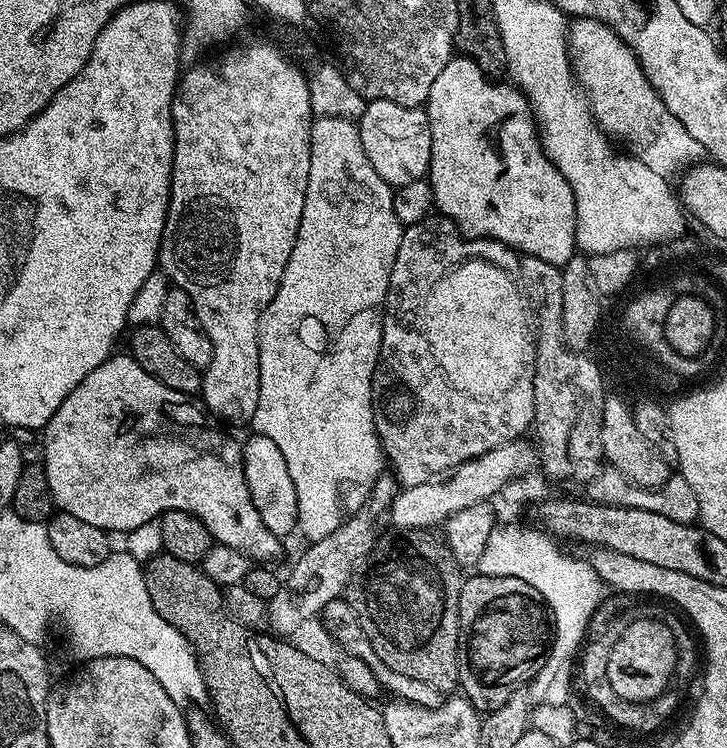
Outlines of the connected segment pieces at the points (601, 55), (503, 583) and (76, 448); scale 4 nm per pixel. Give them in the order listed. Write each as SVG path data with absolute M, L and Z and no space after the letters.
M582 16L571 21L567 37L572 70L586 97L586 106L601 132L617 141L620 139L628 147L627 155L665 178L679 177L705 159L704 147L690 138L686 126L666 110L666 102L650 86L636 55L610 26Z
M472 574L460 586L459 691L476 711L498 710L515 691L531 684L550 651L554 629L548 605L522 578Z
M113 354L106 362L102 362L102 366L98 366L98 370L90 370L90 374L86 374L86 378L82 382L78 382L78 386L74 386L74 390L70 390L70 398L66 398L66 402L62 402L62 406L58 406L54 418L50 418L48 425L42 429L42 436L44 436L42 463L46 478L50 482L53 505L59 511L74 514L74 518L82 518L82 522L90 522L90 526L98 526L103 532L109 534L115 534L115 532L127 534L130 530L163 516L165 512L182 510L197 516L206 526L206 530L210 530L215 543L230 546L234 550L246 554L253 562L272 562L268 560L276 560L284 552L283 546L280 545L283 544L281 537L266 530L266 525L263 524L258 510L254 510L254 502L250 498L250 490L246 486L244 453L241 445L235 444L223 432L223 430L225 431L223 427L220 427L221 429L216 427L220 426L199 399L190 398L178 390L170 390L170 386L162 386L162 382L158 382L158 378L146 374L146 370L142 370L142 366L138 366L138 362L131 354L124 354L124 356Z

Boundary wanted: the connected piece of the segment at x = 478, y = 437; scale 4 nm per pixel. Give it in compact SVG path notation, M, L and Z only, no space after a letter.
M439 214L428 216L422 222L414 222L404 228L402 234L402 242L398 242L398 258L394 258L394 266L390 270L390 286L388 287L388 296L384 300L382 309L384 317L384 329L382 330L382 342L380 343L380 357L376 363L376 374L372 377L372 395L374 397L374 426L376 427L376 437L380 440L380 447L383 449L387 463L392 464L391 471L394 473L397 481L403 487L422 486L422 482L430 482L431 480L443 477L452 471L453 468L460 464L465 464L467 460L477 460L482 454L486 454L490 450L494 450L503 444L509 444L511 440L521 439L525 435L524 431L531 429L534 424L534 370L536 369L536 338L534 335L533 325L530 323L530 301L518 279L518 256L515 251L509 249L507 244L503 244L500 240L473 240L464 235L463 232L456 229L453 220Z

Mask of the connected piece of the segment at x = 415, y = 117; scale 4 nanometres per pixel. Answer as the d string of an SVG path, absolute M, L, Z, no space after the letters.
M370 100L363 106L364 113L358 119L362 150L366 150L366 158L370 158L370 168L378 170L378 178L392 185L393 189L406 186L406 182L425 179L430 166L430 122L427 111L423 107L411 108L389 100Z

